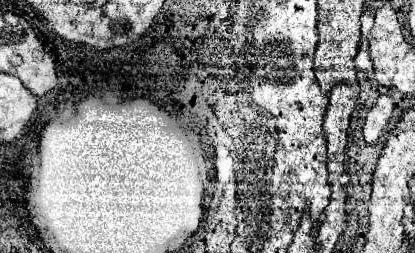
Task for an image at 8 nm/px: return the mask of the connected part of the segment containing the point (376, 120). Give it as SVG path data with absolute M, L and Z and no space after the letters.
M390 92L382 94L372 108L368 108L366 112L366 120L364 120L364 140L368 144L376 144L378 138L386 132L386 126L390 122L390 116L392 116L392 110L394 110L394 102L392 102L392 96Z

